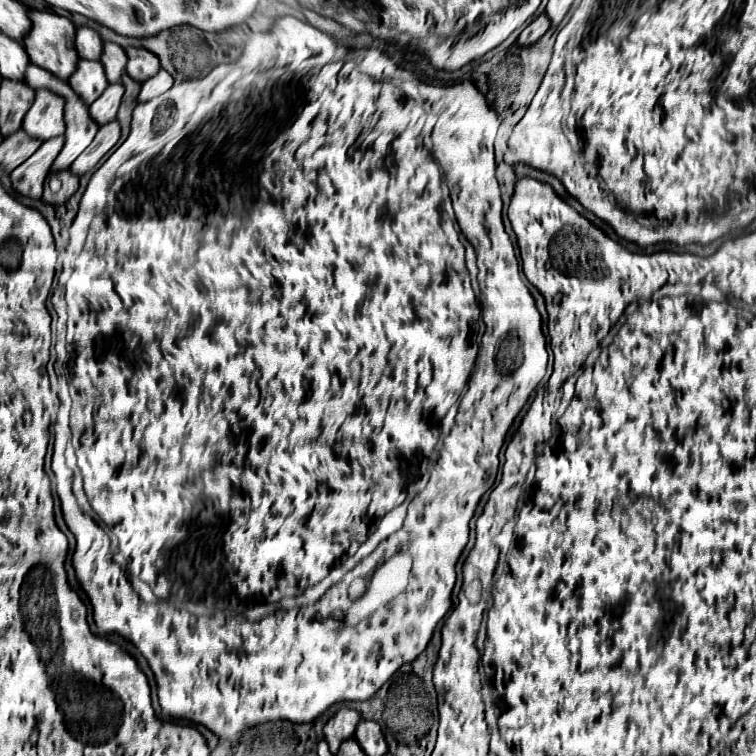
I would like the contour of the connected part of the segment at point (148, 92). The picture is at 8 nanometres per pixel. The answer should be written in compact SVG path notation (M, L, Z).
M161 69L159 75L147 79L145 83L141 83L141 93L139 93L139 99L137 99L137 101L139 101L139 103L151 101L153 97L159 97L159 95L165 93L167 89L171 89L171 85L173 85L173 77L171 77L165 69Z

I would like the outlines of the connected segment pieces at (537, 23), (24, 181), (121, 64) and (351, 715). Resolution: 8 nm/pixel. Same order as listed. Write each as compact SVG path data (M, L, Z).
M537 15L537 17L535 17L535 19L521 31L521 35L517 37L517 45L527 47L527 45L535 43L535 41L547 31L549 25L551 25L551 23L549 23L547 15Z
M63 137L61 139L51 139L43 143L25 163L21 163L13 173L11 173L11 183L13 189L25 197L39 199L43 191L43 181L49 175L51 163L59 155L63 147Z
M105 43L101 63L105 67L105 75L107 75L109 83L121 83L121 77L125 73L125 65L127 65L125 49L115 43Z
M341 707L327 723L325 723L325 739L329 743L329 751L335 755L335 751L339 751L341 743L345 739L349 739L355 733L357 723L361 721L361 715L355 709L349 707Z

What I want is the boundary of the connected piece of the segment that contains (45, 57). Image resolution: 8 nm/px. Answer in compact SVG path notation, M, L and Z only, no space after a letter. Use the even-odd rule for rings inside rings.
M29 11L29 15L31 15L33 27L27 33L27 37L23 39L23 45L27 49L31 63L35 63L37 67L43 67L45 71L51 71L55 77L67 81L79 63L79 55L75 49L75 25L69 19L47 13L47 11Z

